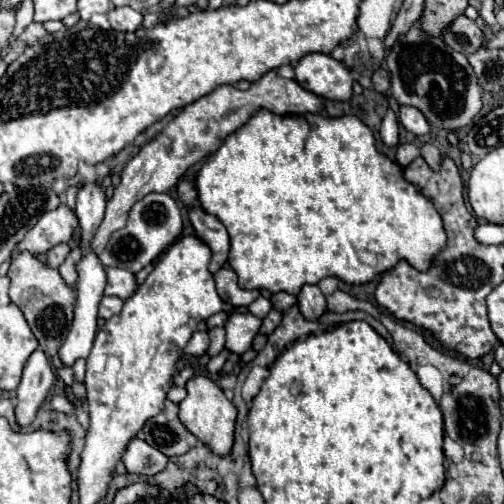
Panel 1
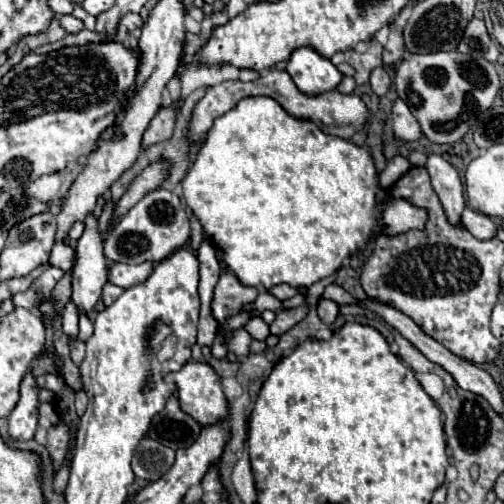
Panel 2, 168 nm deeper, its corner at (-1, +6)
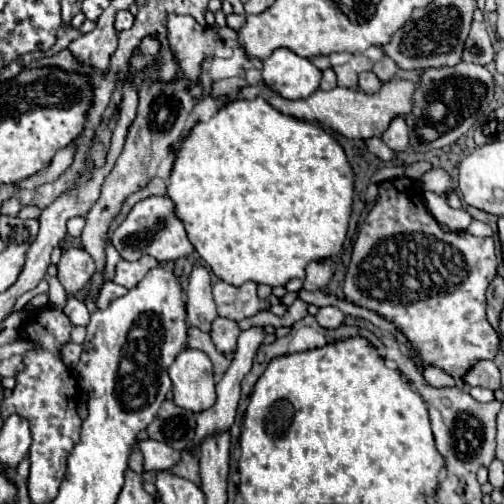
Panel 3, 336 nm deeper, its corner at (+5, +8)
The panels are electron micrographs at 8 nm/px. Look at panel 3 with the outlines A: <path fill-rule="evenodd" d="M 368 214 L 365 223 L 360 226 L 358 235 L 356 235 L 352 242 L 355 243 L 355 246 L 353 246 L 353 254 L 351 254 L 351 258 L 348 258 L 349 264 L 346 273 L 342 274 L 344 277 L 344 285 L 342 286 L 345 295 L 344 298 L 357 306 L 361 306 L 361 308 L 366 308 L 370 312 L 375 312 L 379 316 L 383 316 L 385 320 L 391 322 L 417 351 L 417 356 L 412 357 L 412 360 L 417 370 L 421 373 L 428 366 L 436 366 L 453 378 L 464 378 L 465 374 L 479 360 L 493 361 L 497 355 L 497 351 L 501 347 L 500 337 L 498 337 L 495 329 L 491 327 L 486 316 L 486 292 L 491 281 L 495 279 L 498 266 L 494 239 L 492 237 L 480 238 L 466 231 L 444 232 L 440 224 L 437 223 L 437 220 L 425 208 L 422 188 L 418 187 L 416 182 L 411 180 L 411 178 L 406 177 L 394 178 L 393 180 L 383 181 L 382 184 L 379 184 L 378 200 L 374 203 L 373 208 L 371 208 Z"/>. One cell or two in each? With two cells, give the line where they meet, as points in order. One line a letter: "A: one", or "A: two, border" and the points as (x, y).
A: one

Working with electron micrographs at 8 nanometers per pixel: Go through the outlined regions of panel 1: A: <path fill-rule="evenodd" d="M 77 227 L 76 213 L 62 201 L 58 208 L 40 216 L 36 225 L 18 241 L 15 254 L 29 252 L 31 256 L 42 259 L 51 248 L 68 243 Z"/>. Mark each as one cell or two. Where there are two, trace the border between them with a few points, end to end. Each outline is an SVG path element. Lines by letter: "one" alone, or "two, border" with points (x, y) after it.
A: one

